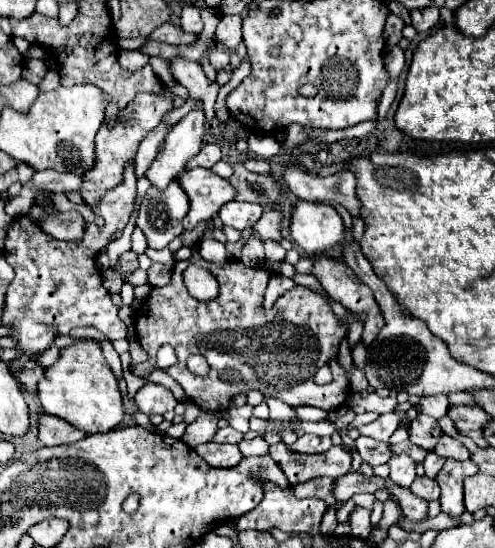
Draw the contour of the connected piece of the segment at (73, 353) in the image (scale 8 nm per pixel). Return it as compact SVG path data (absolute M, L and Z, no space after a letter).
M83 338L67 348L61 348L59 358L53 366L45 368L45 376L39 382L39 400L45 414L57 416L91 434L109 432L123 420L123 396L119 392L117 378L113 376L101 346L91 338Z

